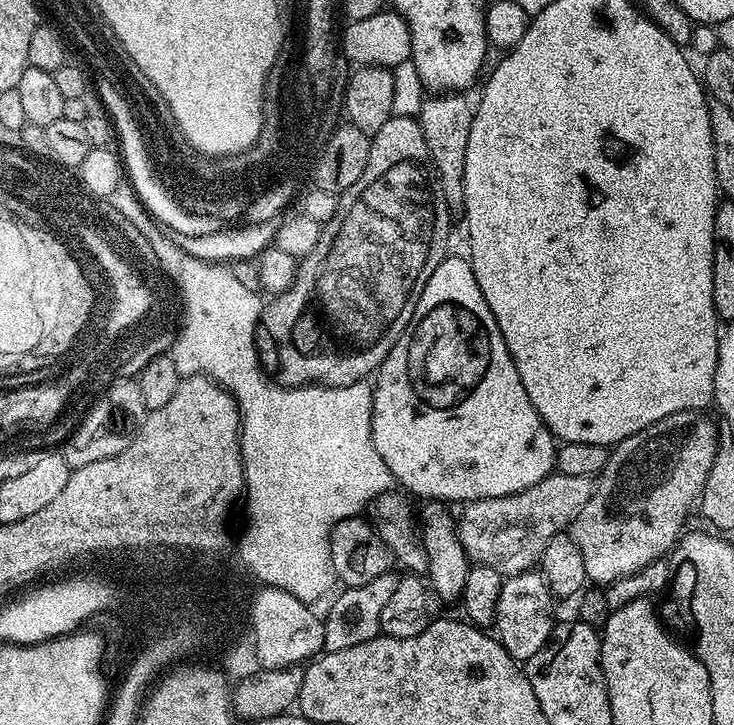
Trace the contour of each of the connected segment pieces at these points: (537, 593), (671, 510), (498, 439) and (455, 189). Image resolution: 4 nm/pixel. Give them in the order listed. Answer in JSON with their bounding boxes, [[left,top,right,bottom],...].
[[494,571,554,662],[570,410,717,586],[372,255,558,502],[418,94,473,214]]

